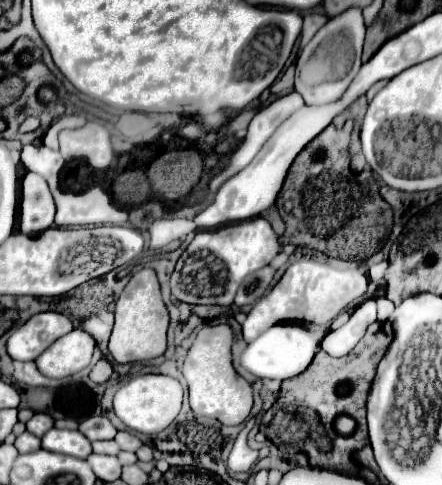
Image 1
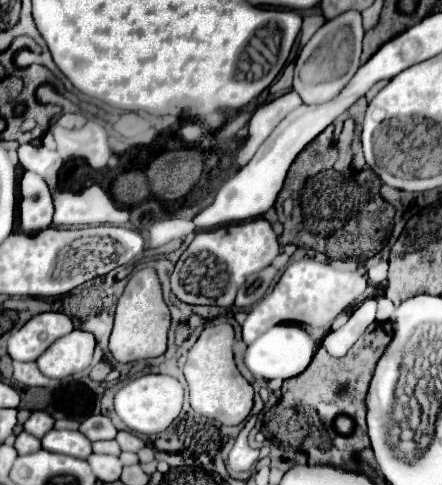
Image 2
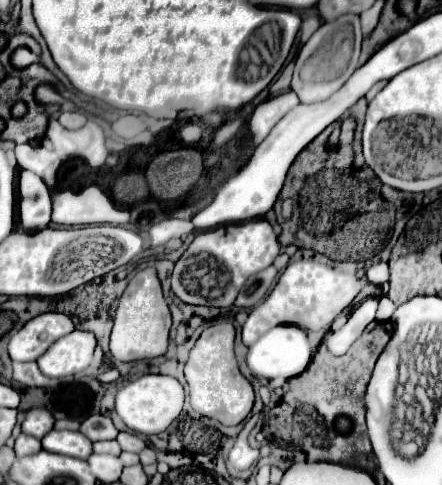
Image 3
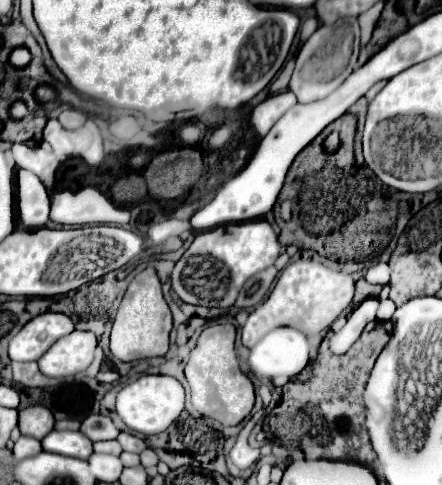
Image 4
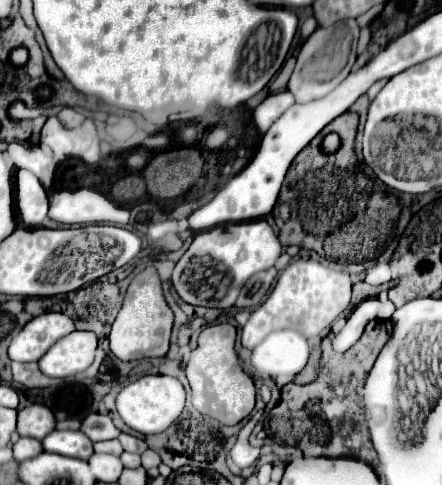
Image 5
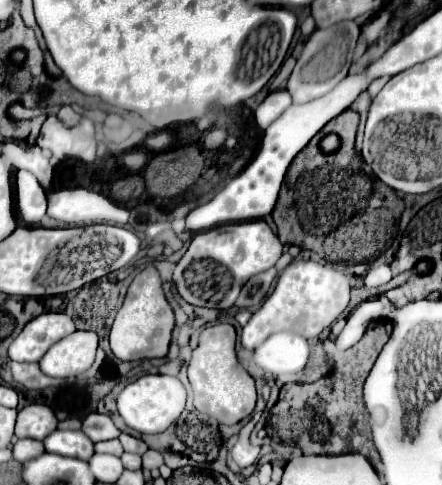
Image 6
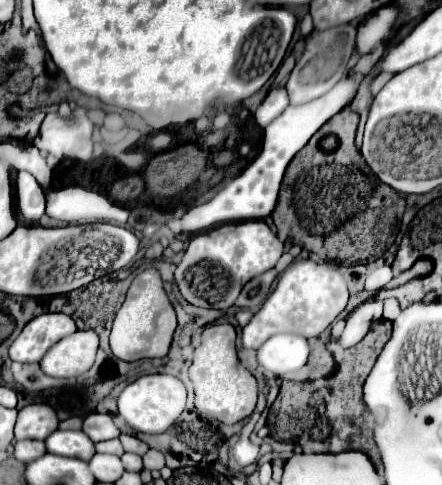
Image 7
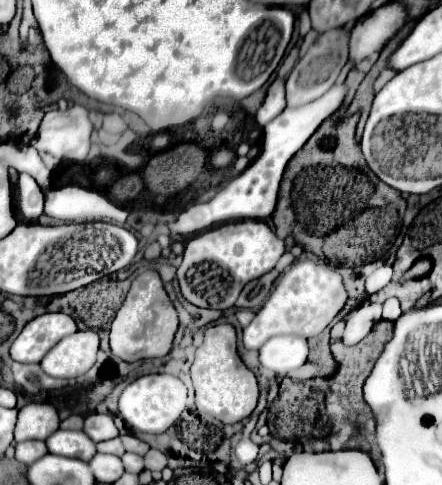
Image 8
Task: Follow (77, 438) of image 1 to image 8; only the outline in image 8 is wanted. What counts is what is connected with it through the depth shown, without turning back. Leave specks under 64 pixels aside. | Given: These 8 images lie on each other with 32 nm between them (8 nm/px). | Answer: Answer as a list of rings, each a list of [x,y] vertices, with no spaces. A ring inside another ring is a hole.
[[[56,430],[48,440],[46,440],[48,452],[52,454],[62,454],[62,456],[72,456],[80,458],[84,462],[92,460],[96,454],[96,444],[78,430]]]

